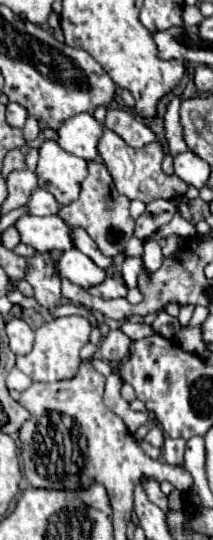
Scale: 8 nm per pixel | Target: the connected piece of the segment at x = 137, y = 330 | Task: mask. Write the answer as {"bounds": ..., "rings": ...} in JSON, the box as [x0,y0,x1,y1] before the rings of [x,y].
{"bounds":[120,321,156,341],"rings":[[[124,321],[122,327],[120,327],[132,341],[138,341],[138,339],[144,339],[144,337],[150,337],[152,333],[156,333],[152,329],[152,325],[146,325],[146,323],[132,323],[132,321]]]}

